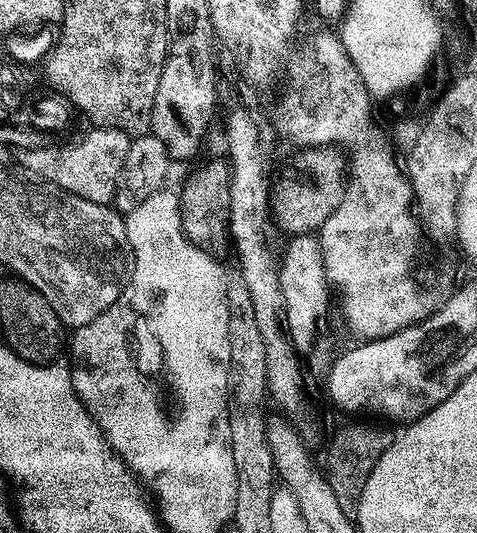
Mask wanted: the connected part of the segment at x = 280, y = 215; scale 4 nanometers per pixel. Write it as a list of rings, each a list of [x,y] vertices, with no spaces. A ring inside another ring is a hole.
[[[304,146],[289,164],[280,168],[280,173],[270,180],[268,189],[268,206],[270,216],[276,219],[276,224],[282,231],[288,232],[289,237],[306,236],[315,233],[338,210],[344,200],[346,191],[346,156],[339,152],[336,146]]]

